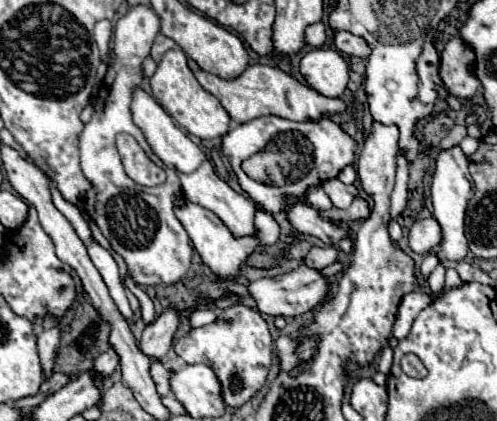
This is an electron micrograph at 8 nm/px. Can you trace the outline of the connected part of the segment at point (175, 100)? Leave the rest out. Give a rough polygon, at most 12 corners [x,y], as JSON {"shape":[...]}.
{"shape":[[182,50],[164,52],[154,98],[190,134],[224,136],[228,112]]}

